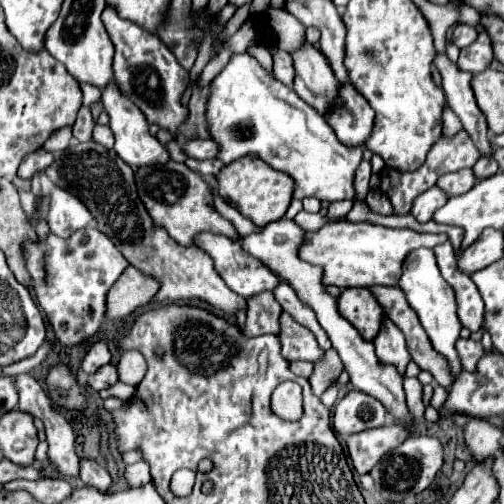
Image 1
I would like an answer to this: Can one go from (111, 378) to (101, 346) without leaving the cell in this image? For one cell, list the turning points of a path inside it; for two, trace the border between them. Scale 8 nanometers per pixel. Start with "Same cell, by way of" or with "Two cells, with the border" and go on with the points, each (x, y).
Two cells, with the border (88, 375), (94, 374), (101, 366), (111, 363)

